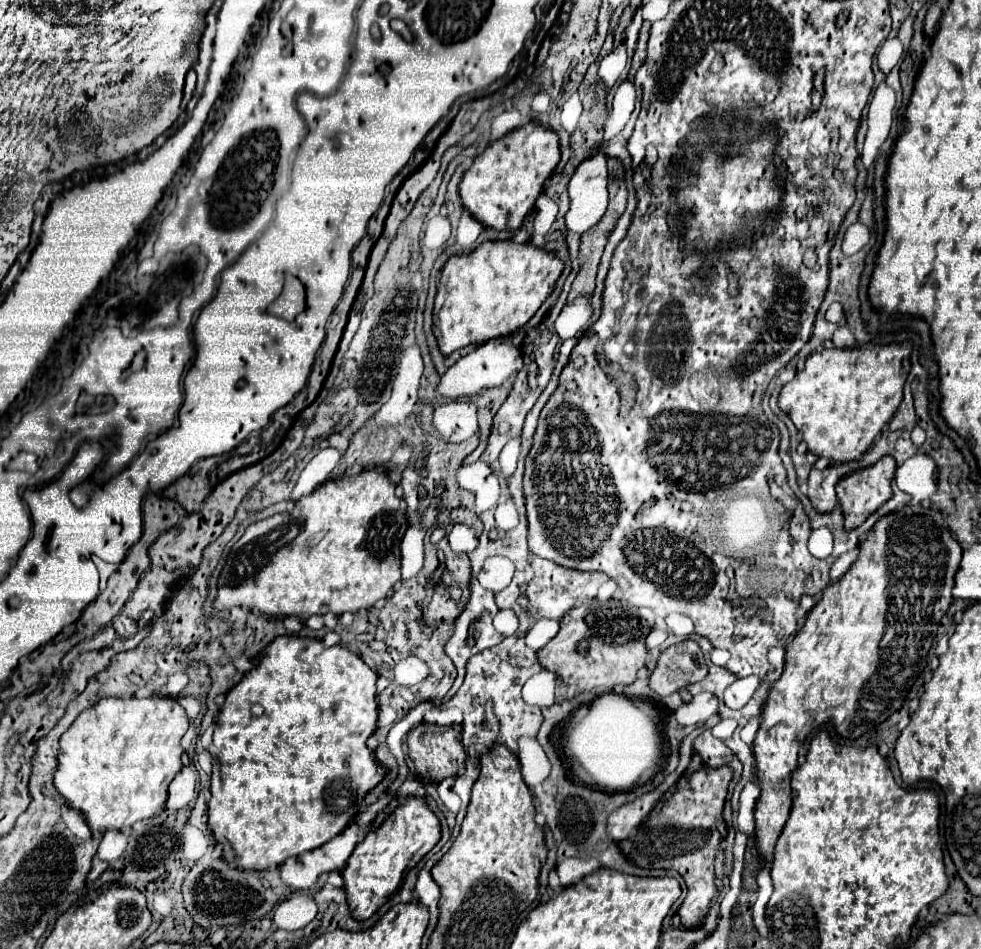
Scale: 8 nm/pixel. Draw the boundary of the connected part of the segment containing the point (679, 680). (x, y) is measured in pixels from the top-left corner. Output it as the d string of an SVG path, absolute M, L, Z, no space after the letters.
M687 638L661 652L649 686L659 696L669 696L693 682L701 682L707 674L709 668L701 646L695 640Z

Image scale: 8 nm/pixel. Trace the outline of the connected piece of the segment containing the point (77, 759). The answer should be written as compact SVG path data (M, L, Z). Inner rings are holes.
M103 698L83 710L59 740L55 788L67 806L79 812L93 832L129 830L137 820L153 818L167 802L167 788L183 768L181 738L189 718L177 700L169 698Z

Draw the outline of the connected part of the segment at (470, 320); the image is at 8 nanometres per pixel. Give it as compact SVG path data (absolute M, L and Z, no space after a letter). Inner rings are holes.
M483 242L467 256L451 256L441 270L441 282L433 308L433 334L443 356L469 344L499 340L523 324L551 294L563 262L533 244Z

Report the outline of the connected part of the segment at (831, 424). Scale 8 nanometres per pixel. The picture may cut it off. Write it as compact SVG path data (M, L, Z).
M911 342L865 344L857 348L831 346L807 358L805 368L783 386L779 394L779 408L785 410L793 424L801 430L809 452L829 458L831 464L839 464L859 458L873 444L873 438L891 420L903 400L903 386L911 368L911 348Z

